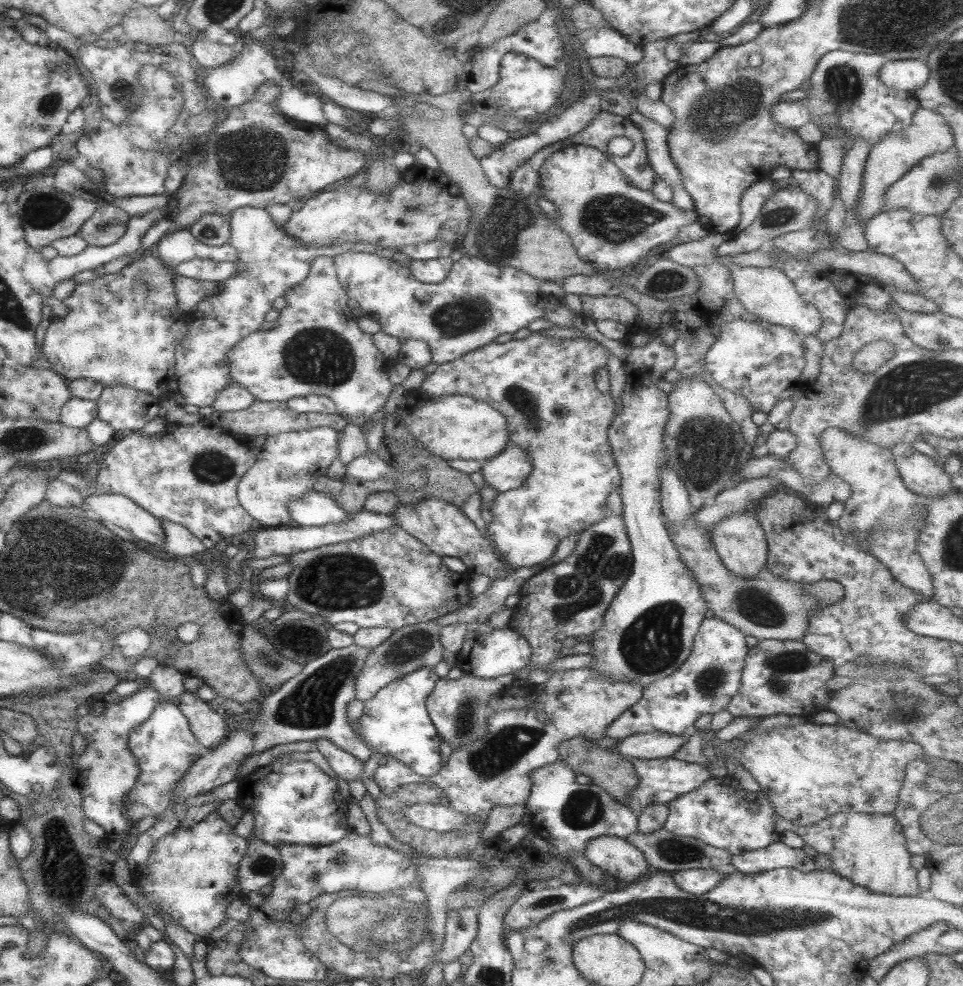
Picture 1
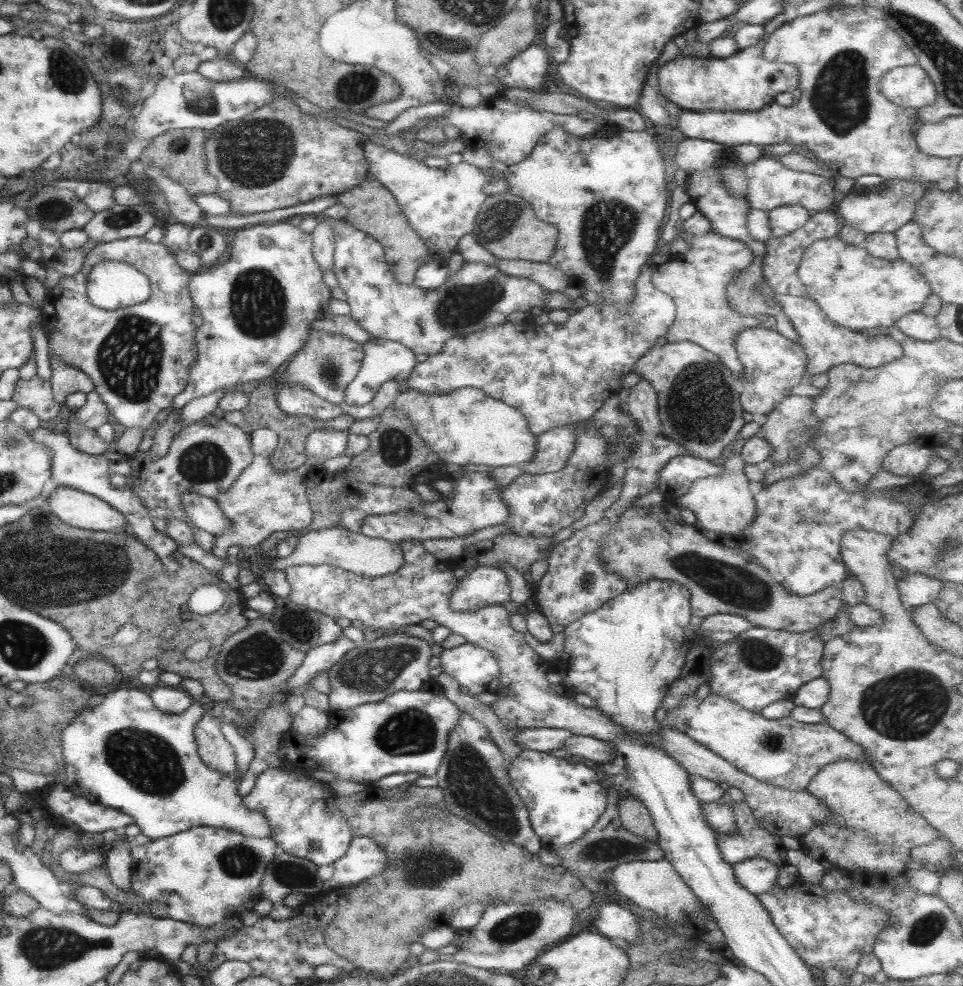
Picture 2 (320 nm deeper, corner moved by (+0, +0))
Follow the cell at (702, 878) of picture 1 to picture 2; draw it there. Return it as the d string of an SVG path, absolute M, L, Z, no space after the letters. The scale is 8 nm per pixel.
M753 858L742 860L740 863L733 864L732 869L734 879L738 882L737 884L739 884L742 888L745 888L747 892L757 896L759 894L764 894L769 891L771 887L777 885L777 870L779 870L779 865L784 864L776 865L764 858Z

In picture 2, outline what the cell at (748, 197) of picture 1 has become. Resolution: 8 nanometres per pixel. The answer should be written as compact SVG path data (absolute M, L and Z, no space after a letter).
M759 157L755 162L743 166L747 177L747 205L755 210L773 210L784 205L798 205L809 213L829 210L833 203L833 184L835 177L823 177L808 172L797 172L782 166L777 158Z

